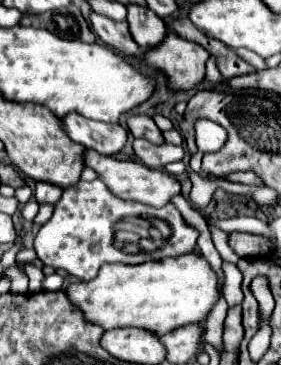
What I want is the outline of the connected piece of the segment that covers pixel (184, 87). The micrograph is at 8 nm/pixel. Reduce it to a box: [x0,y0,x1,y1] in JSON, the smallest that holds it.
[146,33,210,91]

